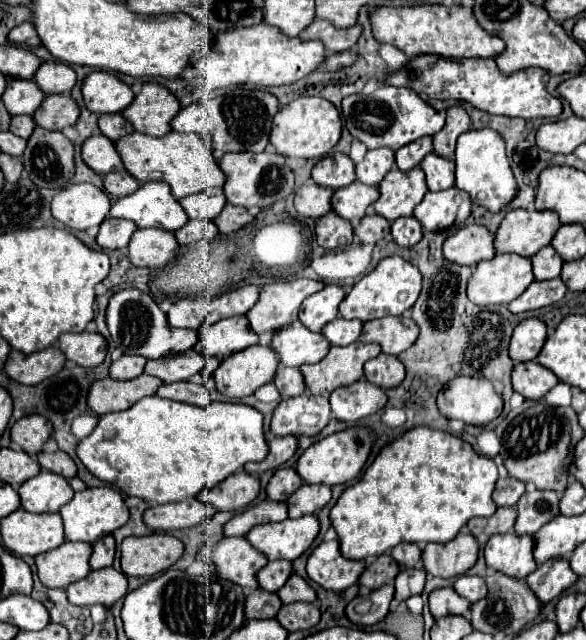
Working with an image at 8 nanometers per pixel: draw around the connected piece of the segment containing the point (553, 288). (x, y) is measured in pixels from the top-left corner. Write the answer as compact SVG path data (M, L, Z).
M553 278L553 280L541 280L541 282L533 282L519 298L515 298L509 304L509 310L513 314L519 312L527 312L527 310L537 310L549 304L559 302L567 292L567 286L563 284L561 278Z

